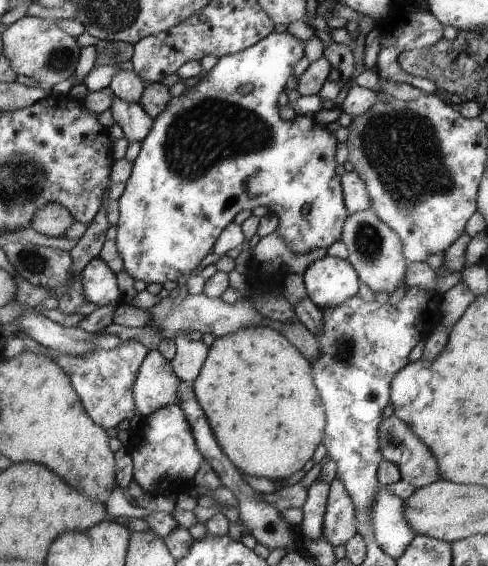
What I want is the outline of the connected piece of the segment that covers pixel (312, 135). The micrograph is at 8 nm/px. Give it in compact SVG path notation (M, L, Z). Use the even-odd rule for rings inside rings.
M286 32L269 33L268 37L246 49L221 56L204 78L200 77L198 83L172 98L164 111L155 117L151 131L141 141L132 175L119 199L121 216L116 225L116 247L124 267L136 280L162 285L192 271L200 259L210 253L220 231L232 222L238 211L250 211L259 205L276 215L275 232L293 252L303 254L317 247L326 249L341 239L343 224L350 213L344 205L343 193L340 193L340 177L334 171L337 165L334 149L338 141L324 124L312 122L310 116L296 115L294 119L284 121L276 104L278 93L284 91L292 63L302 55L302 47L304 42ZM239 85L252 85L252 91L240 95L236 91ZM254 173L266 173L264 179L272 179L272 189L250 199L246 197L244 182ZM304 205L308 205L308 213L300 213Z

